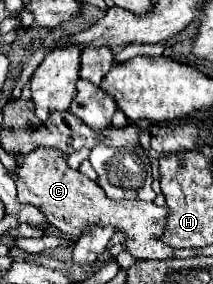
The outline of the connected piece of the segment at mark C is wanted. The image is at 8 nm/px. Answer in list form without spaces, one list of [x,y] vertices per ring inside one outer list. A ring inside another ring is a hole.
[[[36,147],[36,151],[24,153],[16,157],[18,169],[16,173],[16,187],[20,203],[32,203],[38,207],[48,221],[66,235],[74,235],[78,239],[88,223],[100,225],[114,225],[118,231],[126,233],[126,251],[134,257],[142,259],[168,259],[172,255],[172,247],[158,241],[158,235],[164,227],[166,207],[158,207],[148,201],[114,201],[106,197],[104,189],[84,177],[80,171],[72,169],[66,161],[66,155],[60,155],[54,147]]]

